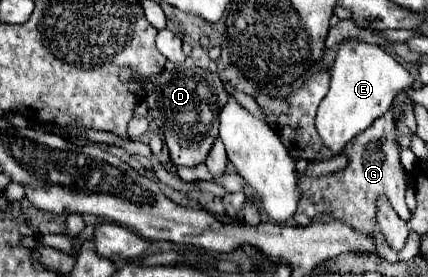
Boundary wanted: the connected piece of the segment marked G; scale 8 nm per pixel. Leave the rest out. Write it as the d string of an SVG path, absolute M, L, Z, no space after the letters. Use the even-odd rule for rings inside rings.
M393 107L383 117L375 119L375 125L371 125L367 131L363 131L351 145L347 145L345 153L349 155L349 165L343 171L325 175L325 177L301 177L299 185L303 189L303 203L299 203L299 209L295 211L295 223L297 225L309 225L309 221L317 219L317 207L323 207L325 213L331 213L337 221L353 227L355 231L363 235L371 235L377 239L377 223L375 219L375 203L379 195L387 195L397 215L405 221L411 219L411 211L405 203L405 169L399 163L399 151L395 143L395 117L399 109Z

